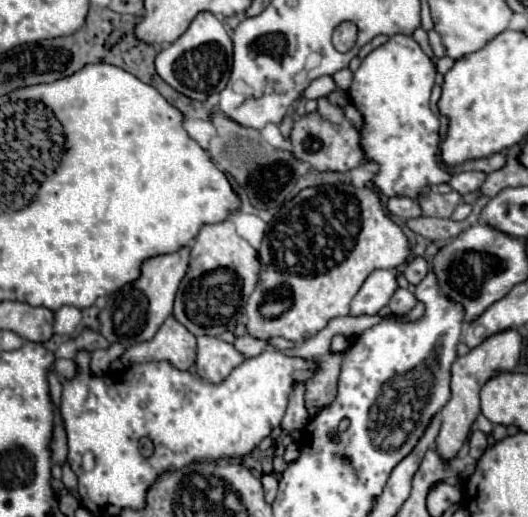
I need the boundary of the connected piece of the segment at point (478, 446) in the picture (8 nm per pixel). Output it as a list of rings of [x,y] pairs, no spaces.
[[[474,429],[474,431],[470,433],[470,455],[472,455],[474,459],[478,459],[480,453],[484,453],[486,447],[488,447],[488,437],[486,437],[486,433]]]

